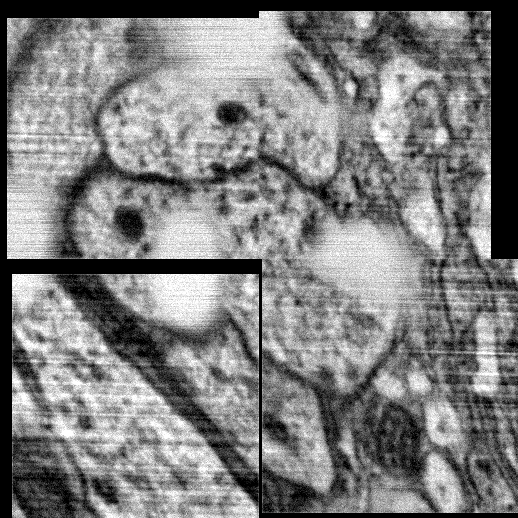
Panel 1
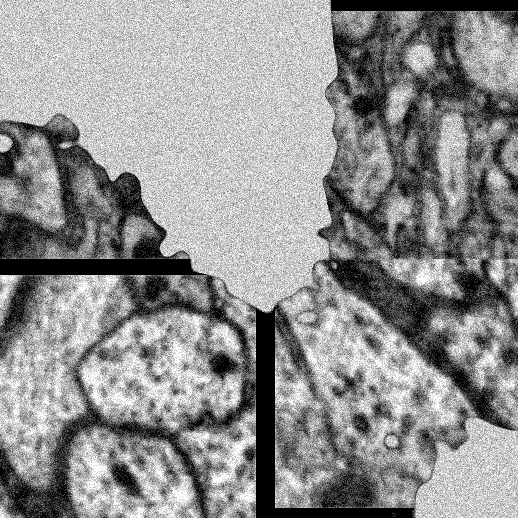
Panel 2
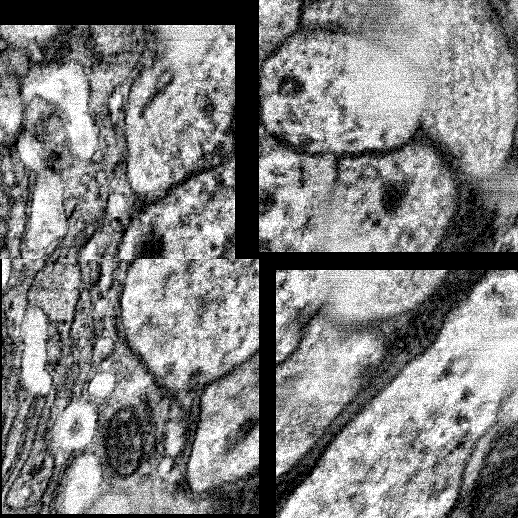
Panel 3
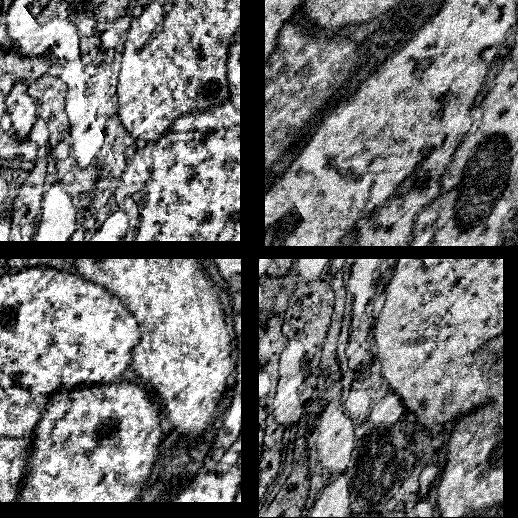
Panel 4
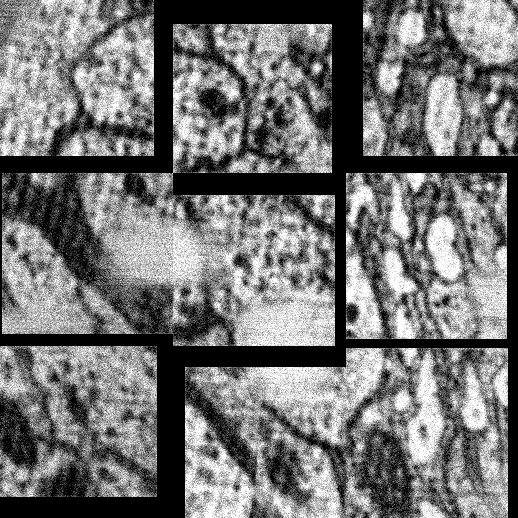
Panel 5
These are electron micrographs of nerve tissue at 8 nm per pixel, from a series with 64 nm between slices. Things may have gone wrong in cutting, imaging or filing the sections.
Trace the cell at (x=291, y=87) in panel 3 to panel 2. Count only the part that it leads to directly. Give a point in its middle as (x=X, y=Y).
(x=156, y=373)

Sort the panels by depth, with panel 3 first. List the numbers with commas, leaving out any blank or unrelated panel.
3, 1, 4, 5, 2

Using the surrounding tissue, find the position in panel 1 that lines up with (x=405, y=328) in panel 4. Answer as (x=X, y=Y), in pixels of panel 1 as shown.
(x=369, y=304)

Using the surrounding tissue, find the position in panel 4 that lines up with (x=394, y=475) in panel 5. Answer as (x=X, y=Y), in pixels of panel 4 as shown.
(x=366, y=471)

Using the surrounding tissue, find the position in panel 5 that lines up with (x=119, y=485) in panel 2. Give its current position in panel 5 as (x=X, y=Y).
(x=133, y=196)

